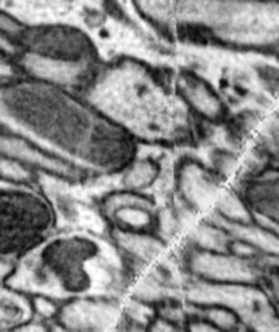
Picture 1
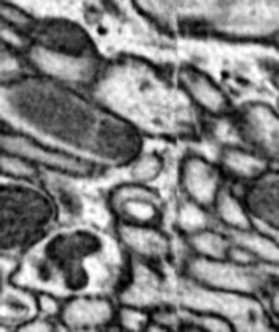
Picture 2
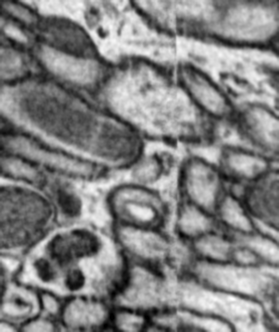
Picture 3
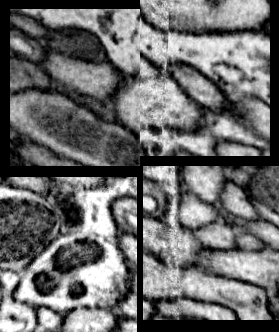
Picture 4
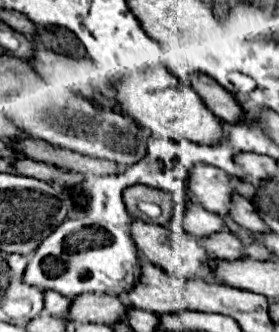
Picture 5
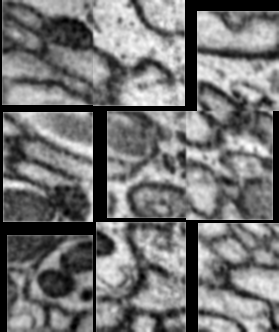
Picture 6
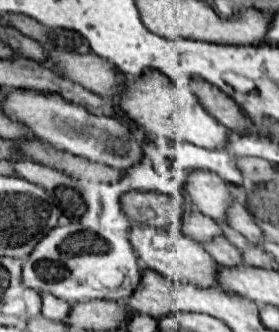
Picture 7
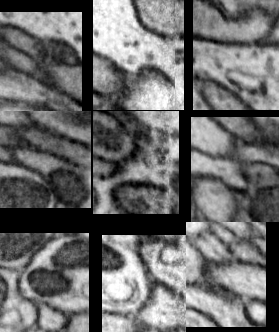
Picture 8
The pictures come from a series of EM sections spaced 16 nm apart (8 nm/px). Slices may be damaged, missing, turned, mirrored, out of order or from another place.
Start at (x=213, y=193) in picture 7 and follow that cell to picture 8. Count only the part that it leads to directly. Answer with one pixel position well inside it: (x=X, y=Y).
(x=217, y=203)

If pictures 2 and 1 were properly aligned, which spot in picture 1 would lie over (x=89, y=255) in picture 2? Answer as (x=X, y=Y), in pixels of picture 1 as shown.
(x=89, y=259)

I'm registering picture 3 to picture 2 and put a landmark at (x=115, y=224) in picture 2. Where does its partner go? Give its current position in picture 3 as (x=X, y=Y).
(x=112, y=224)

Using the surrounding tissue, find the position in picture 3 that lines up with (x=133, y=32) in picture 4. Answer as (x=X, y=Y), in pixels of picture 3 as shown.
(x=120, y=24)

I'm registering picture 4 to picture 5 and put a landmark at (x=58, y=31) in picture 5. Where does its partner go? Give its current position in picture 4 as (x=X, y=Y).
(x=77, y=36)

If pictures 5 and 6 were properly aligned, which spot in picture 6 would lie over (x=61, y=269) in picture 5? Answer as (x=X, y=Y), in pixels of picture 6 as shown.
(x=62, y=287)

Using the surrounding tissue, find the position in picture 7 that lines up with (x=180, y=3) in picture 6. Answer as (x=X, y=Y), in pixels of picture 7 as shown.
(x=181, y=8)

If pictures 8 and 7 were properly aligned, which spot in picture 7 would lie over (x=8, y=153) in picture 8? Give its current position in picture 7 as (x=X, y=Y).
(x=11, y=167)

